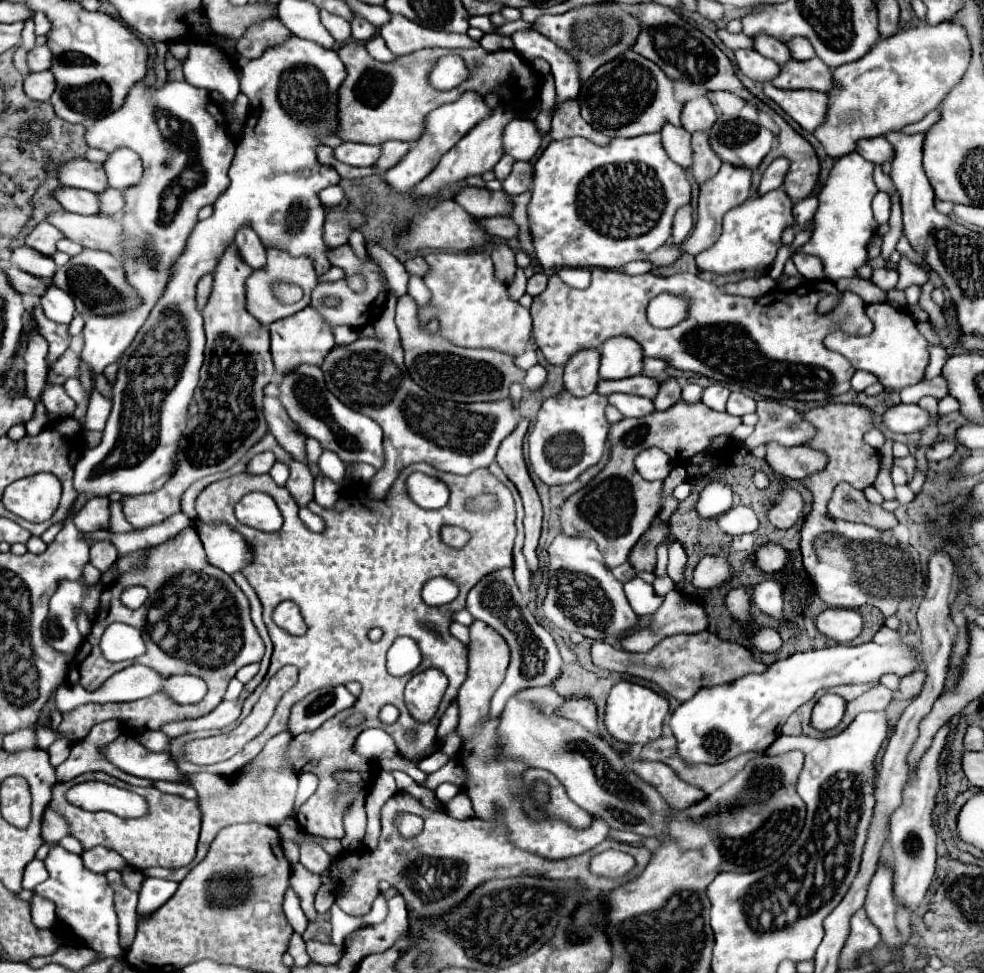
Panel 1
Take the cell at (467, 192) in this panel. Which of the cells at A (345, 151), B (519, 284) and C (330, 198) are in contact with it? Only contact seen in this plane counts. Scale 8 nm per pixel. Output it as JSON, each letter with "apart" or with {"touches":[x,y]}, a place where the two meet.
{"A":"apart","B":"apart","C":"apart"}

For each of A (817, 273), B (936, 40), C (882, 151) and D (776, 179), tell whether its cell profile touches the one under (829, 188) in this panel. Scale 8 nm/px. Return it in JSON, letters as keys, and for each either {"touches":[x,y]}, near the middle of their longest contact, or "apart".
{"A":{"touches":[818,258]},"B":{"touches":[847,153]},"C":{"touches":[864,157]},"D":"apart"}

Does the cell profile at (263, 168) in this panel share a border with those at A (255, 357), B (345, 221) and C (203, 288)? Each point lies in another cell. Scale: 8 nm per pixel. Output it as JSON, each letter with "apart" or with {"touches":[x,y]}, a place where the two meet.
{"A":{"touches":[172,469]},"B":{"touches":[322,233]},"C":{"touches":[195,290]}}

